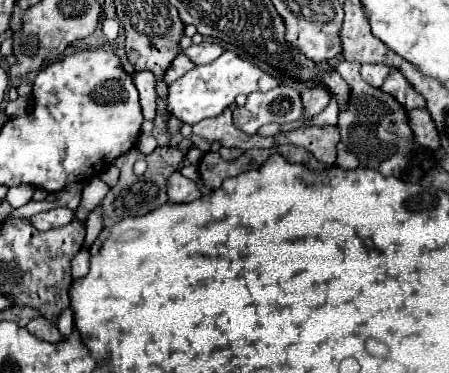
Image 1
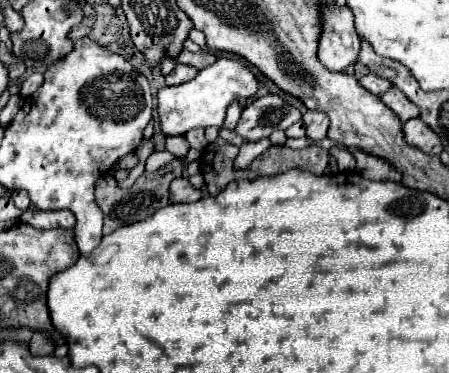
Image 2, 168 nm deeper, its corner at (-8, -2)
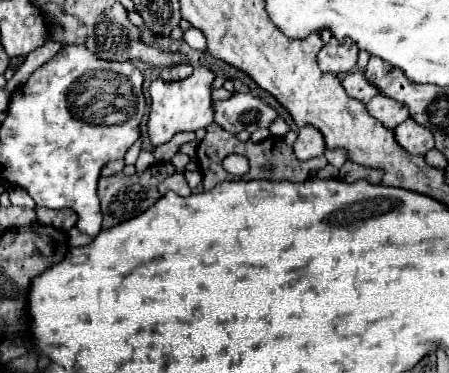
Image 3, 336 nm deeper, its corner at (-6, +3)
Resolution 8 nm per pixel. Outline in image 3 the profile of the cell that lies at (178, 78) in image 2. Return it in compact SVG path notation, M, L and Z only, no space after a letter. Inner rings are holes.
M178 64L178 66L168 66L168 68L162 68L160 72L160 78L170 82L170 80L182 80L182 78L188 78L192 74L192 66L190 64Z

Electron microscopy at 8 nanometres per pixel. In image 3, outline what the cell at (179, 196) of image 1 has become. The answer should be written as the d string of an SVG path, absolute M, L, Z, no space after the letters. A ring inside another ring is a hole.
M174 172L170 178L166 178L166 180L162 182L162 186L158 186L158 192L160 192L160 194L166 194L166 190L176 192L178 196L190 196L190 194L192 194L192 190L190 190L190 186L186 184L182 172Z

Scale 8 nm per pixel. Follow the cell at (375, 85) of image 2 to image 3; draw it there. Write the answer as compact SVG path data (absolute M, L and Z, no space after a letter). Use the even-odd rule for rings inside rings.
M352 72L352 74L348 74L344 80L342 80L342 88L346 90L346 94L350 96L350 98L356 98L356 100L360 100L360 102L368 102L370 98L374 98L376 94L378 94L378 90L364 78L364 74L362 72Z

